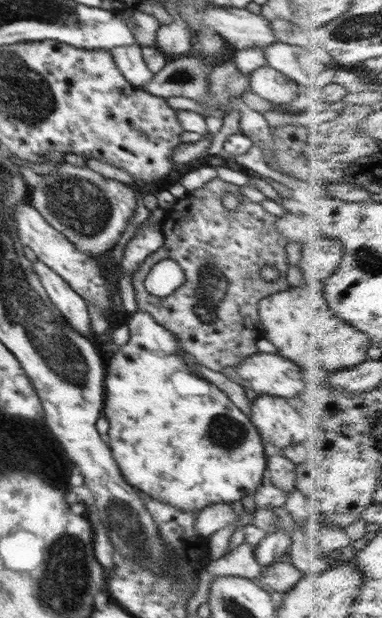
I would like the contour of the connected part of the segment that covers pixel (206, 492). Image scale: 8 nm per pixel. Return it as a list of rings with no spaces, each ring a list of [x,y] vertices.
[[[141,310],[135,311],[133,316],[128,321],[128,327],[130,328],[130,337],[125,344],[117,343],[113,356],[108,359],[106,363],[106,376],[104,378],[105,389],[105,408],[103,408],[103,416],[107,416],[111,428],[109,428],[109,440],[111,440],[111,450],[113,450],[113,456],[123,472],[123,479],[127,481],[133,488],[139,488],[141,492],[149,494],[150,498],[169,502],[171,506],[177,507],[184,511],[199,512],[207,505],[213,503],[231,503],[242,500],[247,495],[255,494],[257,486],[263,481],[267,480],[266,473],[266,455],[264,454],[264,445],[262,438],[256,428],[256,426],[249,420],[249,416],[246,415],[237,405],[233,404],[215,384],[211,384],[209,380],[201,378],[197,370],[193,370],[187,360],[183,357],[185,352],[179,345],[177,337],[163,327],[162,324],[157,324],[155,319],[149,312],[143,312]]]

